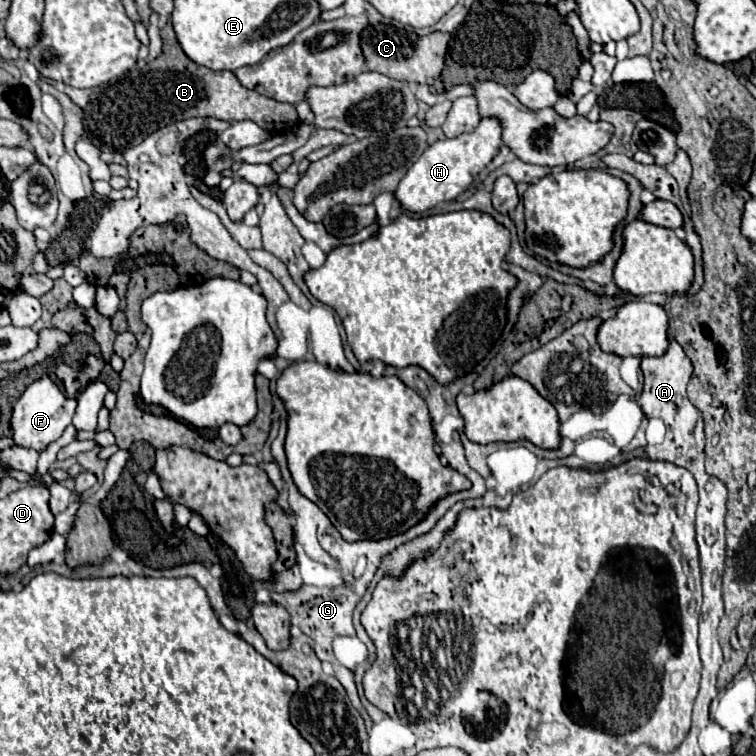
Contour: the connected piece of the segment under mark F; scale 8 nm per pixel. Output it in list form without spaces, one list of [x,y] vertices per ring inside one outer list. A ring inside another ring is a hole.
[[[44,374],[42,378],[32,382],[14,404],[12,418],[10,418],[10,432],[12,432],[10,440],[14,442],[14,446],[42,452],[48,444],[56,442],[62,436],[64,428],[72,422],[76,404],[78,404],[76,398],[66,398],[62,392],[58,392],[58,386],[50,380],[50,376]]]

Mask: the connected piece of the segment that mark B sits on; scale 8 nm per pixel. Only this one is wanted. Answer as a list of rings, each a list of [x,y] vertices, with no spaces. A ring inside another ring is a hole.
[[[170,22],[160,30],[160,36],[164,46],[156,60],[142,68],[134,68],[126,78],[92,92],[90,102],[84,108],[84,128],[94,146],[122,152],[130,146],[138,146],[152,132],[192,116],[210,116],[230,122],[252,120],[272,134],[290,132],[298,124],[298,114],[292,104],[282,104],[244,88],[234,72],[214,72],[192,62],[180,50]]]

